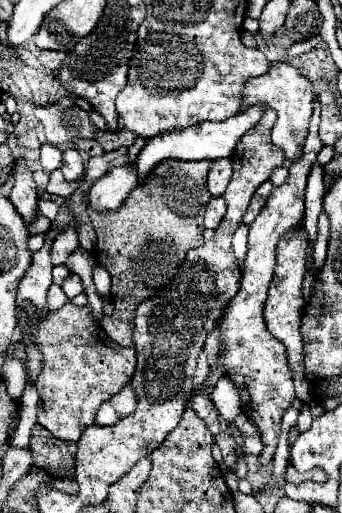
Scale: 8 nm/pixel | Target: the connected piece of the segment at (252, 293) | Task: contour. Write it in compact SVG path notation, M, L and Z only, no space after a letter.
M318 107L314 119L308 129L308 137L304 143L304 155L290 167L290 175L282 187L276 187L248 233L248 253L244 259L240 289L236 297L226 305L222 319L216 323L214 331L206 337L204 353L208 355L208 365L214 369L222 369L226 377L230 377L240 393L242 411L248 419L258 427L262 437L262 453L258 455L258 465L266 467L272 461L272 455L278 445L280 423L284 411L294 401L294 371L288 365L288 353L282 341L278 341L266 329L264 321L264 303L268 297L268 287L276 267L276 245L278 241L290 233L290 229L302 225L304 221L304 187L308 169L316 161L316 153L322 147L318 137Z

